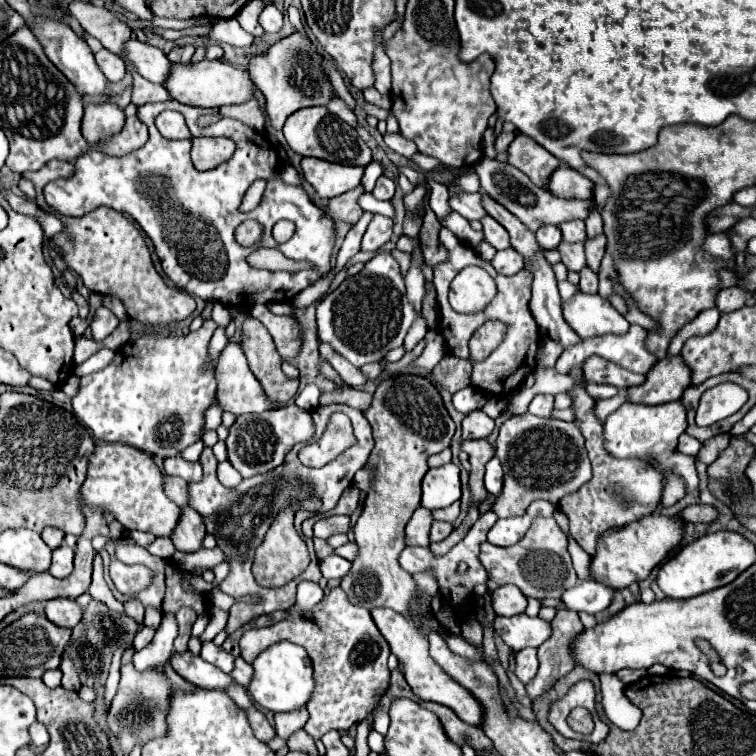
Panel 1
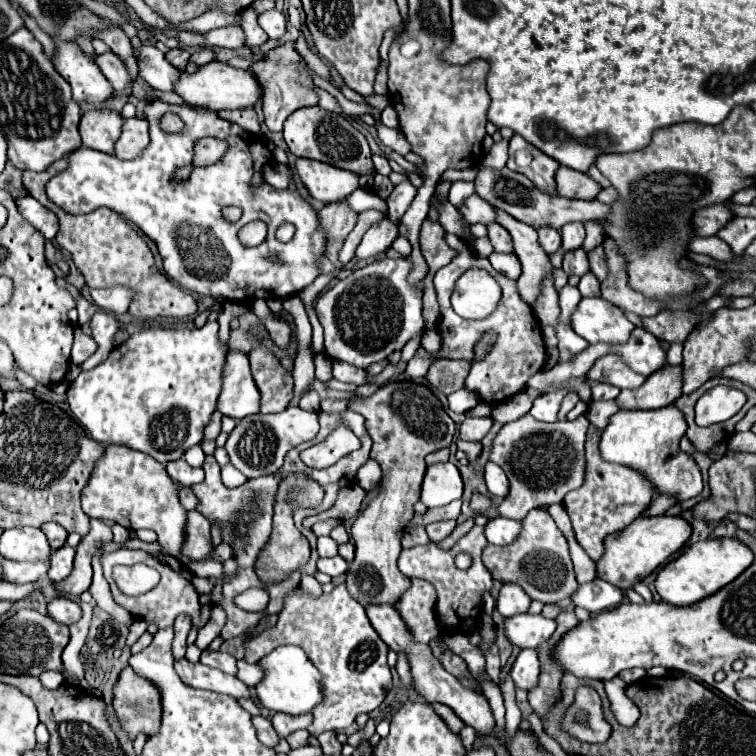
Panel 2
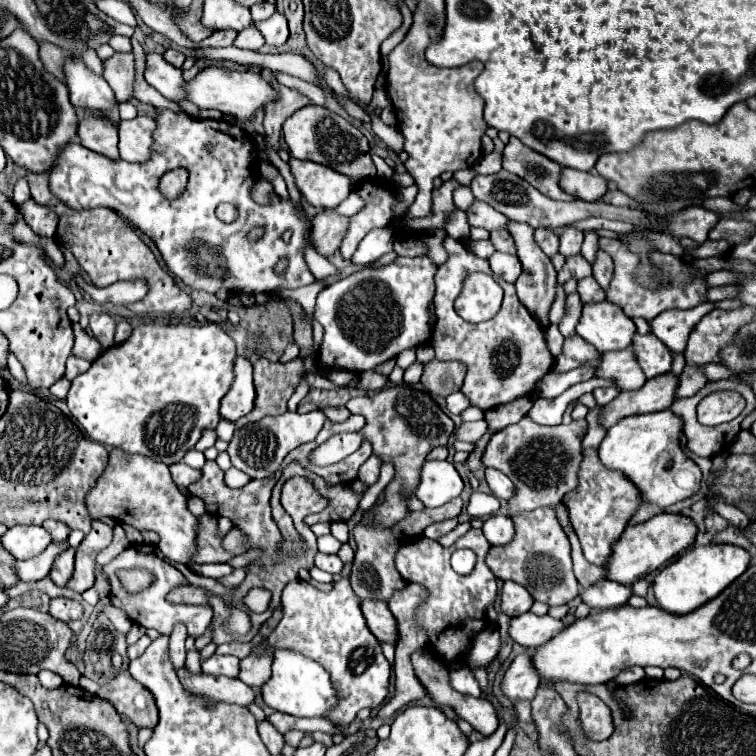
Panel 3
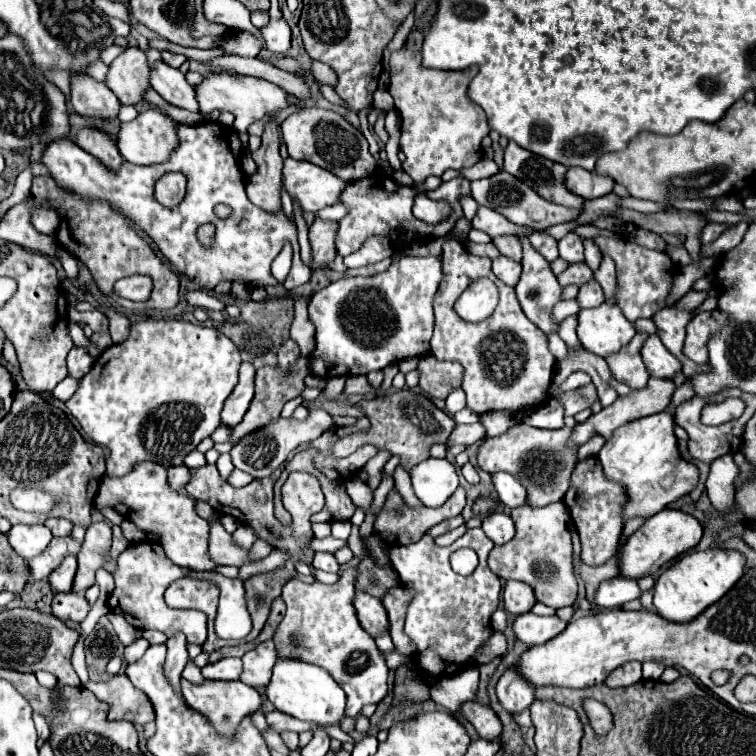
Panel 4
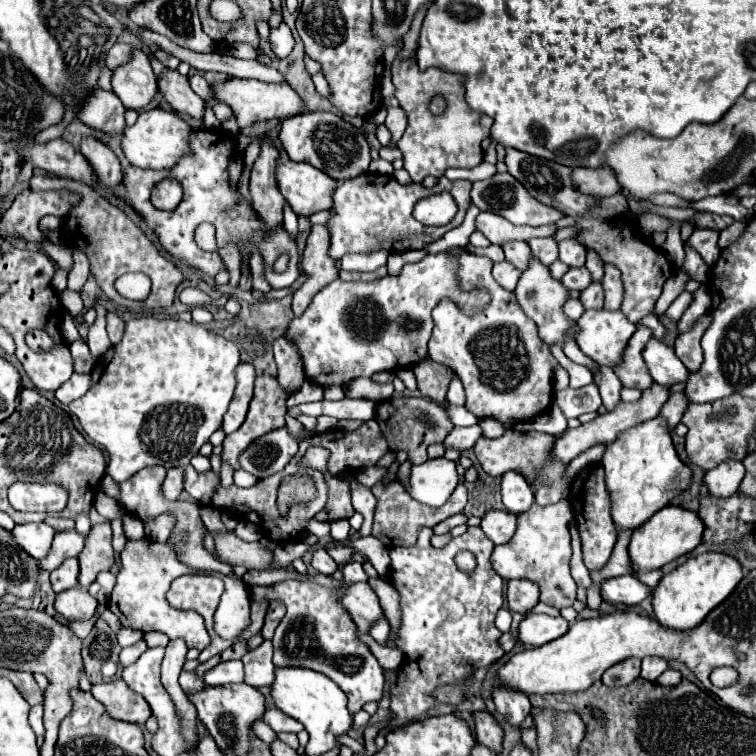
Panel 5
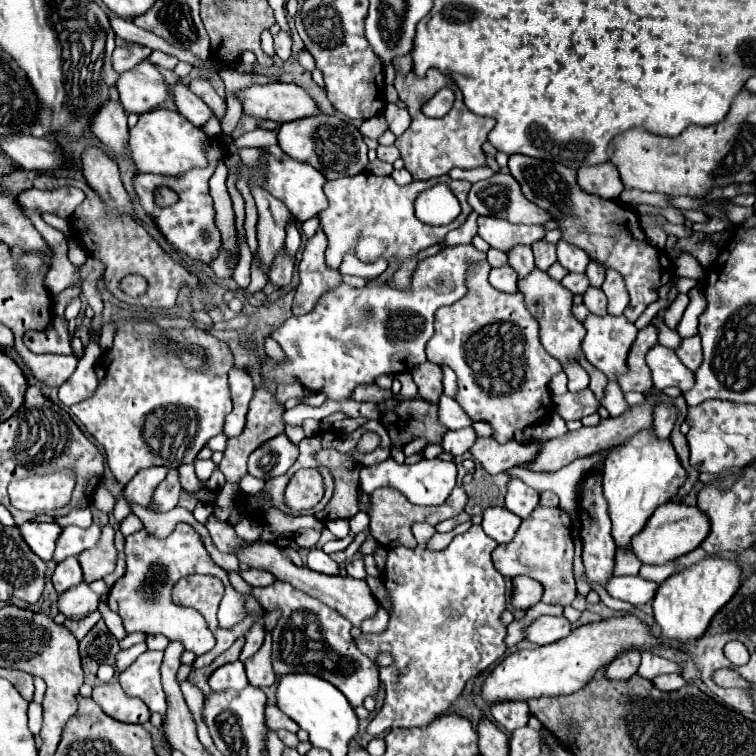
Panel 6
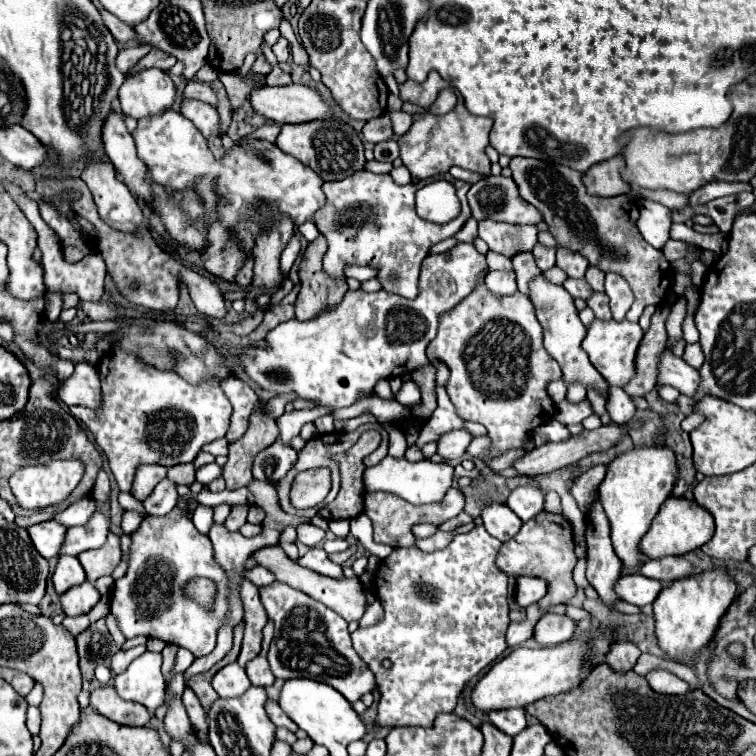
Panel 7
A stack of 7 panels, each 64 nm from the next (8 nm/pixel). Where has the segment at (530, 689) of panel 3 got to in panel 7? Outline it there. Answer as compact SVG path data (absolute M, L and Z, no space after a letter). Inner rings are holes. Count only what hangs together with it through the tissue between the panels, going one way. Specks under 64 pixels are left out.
M514 708L514 710L492 710L490 722L502 730L508 736L516 736L524 726L526 726L526 712L522 708Z

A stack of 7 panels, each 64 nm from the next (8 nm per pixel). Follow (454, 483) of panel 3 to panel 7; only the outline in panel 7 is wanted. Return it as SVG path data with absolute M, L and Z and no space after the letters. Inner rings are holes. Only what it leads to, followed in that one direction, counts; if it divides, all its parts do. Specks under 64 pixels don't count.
M386 456L380 464L366 468L364 472L364 486L366 492L390 492L396 494L400 498L404 498L410 504L430 504L430 502L440 502L446 494L446 490L452 486L452 466L440 462L434 464L430 460L420 460L420 462L410 462L404 456L402 458L394 458L394 456Z

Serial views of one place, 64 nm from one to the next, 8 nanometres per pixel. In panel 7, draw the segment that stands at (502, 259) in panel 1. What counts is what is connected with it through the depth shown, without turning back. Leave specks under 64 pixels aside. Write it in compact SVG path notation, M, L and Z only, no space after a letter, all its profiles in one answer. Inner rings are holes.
M488 272L486 288L496 296L512 296L516 294L516 274L514 272Z

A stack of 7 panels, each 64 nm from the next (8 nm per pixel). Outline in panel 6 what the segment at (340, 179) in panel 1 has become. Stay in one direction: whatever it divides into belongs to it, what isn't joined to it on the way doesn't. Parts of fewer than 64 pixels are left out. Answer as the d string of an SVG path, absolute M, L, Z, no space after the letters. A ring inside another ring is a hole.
M280 146L260 148L260 156L250 166L246 182L248 182L248 186L260 184L260 188L270 192L278 200L282 200L286 204L286 208L292 212L292 216L296 218L296 222L304 222L304 220L316 216L318 212L322 212L328 206L328 200L322 192L322 186L324 186L326 178L318 170L314 170L312 166L308 166L304 162L298 162L298 160L292 160L288 154L284 154L280 150Z

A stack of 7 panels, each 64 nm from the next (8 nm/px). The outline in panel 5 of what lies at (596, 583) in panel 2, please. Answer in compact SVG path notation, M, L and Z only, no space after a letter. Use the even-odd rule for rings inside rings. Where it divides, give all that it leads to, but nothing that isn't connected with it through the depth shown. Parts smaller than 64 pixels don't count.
M618 576L602 582L602 600L608 604L620 602L620 604L636 606L650 594L652 590L646 584L642 584L636 576Z

